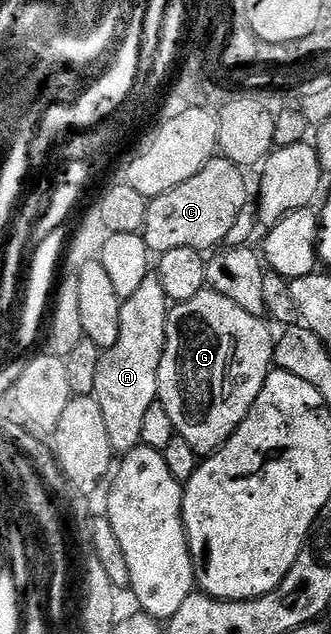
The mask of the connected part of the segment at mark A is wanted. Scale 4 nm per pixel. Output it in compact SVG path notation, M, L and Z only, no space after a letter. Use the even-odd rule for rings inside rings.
M157 275L147 276L134 295L122 298L121 331L117 331L117 343L113 343L113 347L105 350L99 358L93 394L101 409L101 416L105 419L105 432L109 435L112 454L122 455L130 449L139 448L141 422L149 412L149 407L157 404L168 308L165 287L161 287Z

